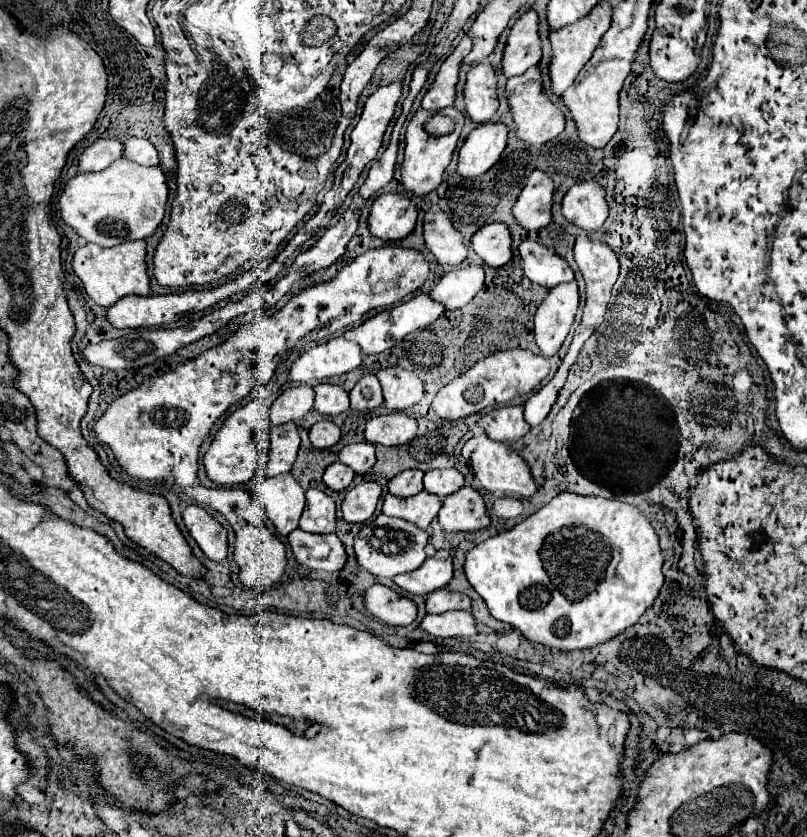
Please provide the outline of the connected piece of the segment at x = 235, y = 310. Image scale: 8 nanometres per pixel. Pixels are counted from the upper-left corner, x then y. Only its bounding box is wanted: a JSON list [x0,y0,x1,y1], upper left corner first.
[83,294,269,369]

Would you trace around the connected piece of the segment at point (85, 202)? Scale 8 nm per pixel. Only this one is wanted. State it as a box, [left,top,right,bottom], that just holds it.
[59,157,167,247]

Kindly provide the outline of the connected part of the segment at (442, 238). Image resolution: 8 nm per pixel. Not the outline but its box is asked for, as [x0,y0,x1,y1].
[423,211,467,265]

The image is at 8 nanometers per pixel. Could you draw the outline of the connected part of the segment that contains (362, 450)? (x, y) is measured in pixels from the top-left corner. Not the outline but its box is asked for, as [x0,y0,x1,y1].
[339,443,375,475]

